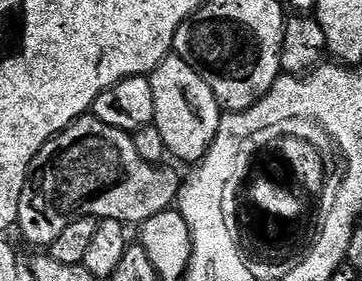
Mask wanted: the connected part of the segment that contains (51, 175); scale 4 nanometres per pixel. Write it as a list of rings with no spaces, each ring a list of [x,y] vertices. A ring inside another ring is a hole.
[[[91,114],[81,116],[35,154],[19,198],[16,227],[27,243],[47,246],[78,216],[140,226],[177,203],[183,180],[165,167],[139,158],[130,133],[115,130]]]

